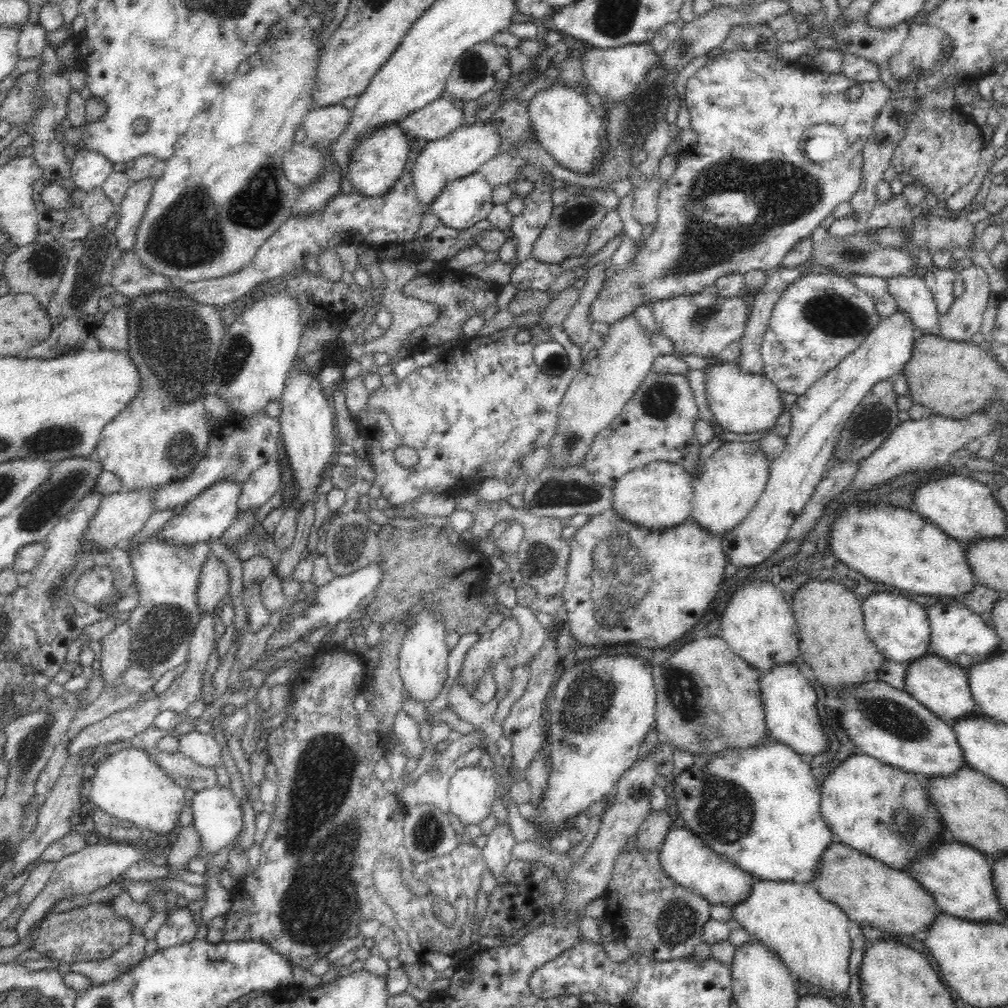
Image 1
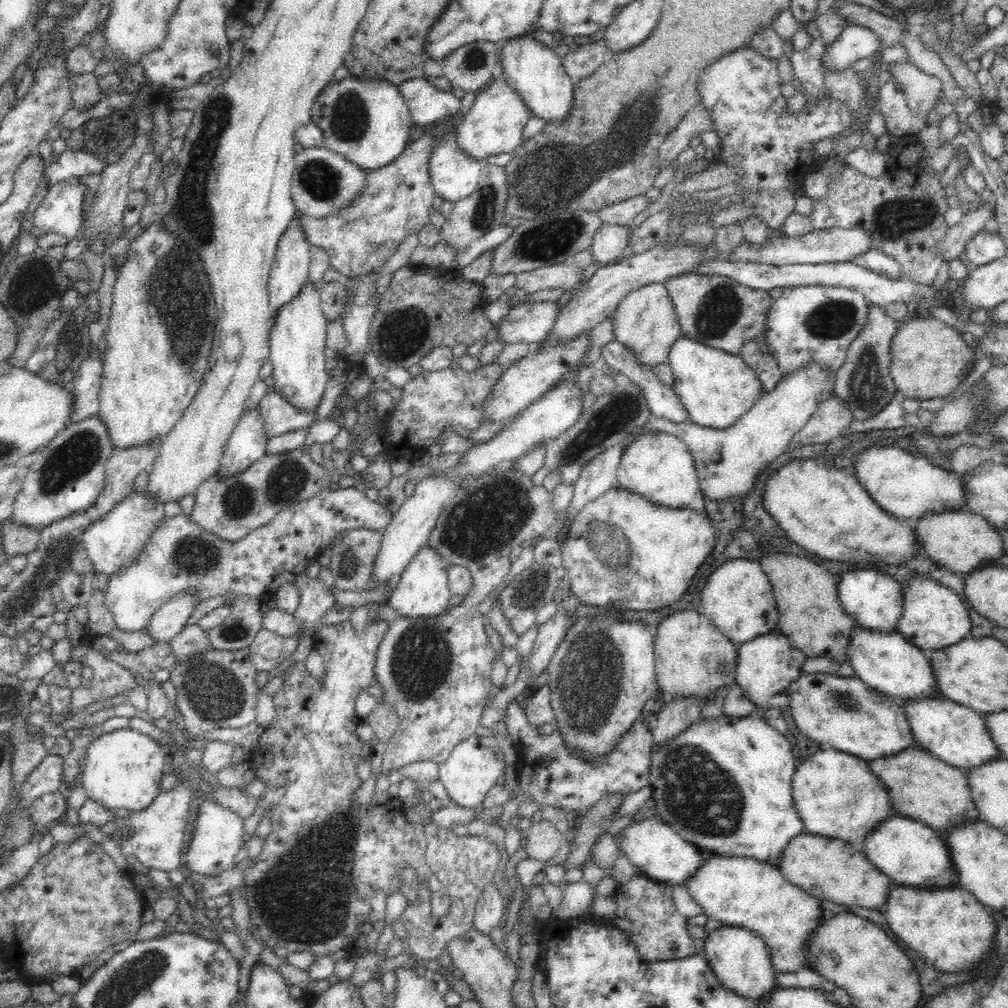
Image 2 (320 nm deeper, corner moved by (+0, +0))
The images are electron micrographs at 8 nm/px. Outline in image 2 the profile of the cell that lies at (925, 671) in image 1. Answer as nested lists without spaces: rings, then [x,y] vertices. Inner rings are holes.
[[[856,624],[848,634],[846,662],[852,665],[854,676],[883,695],[903,700],[940,695],[940,691],[936,688],[935,676],[932,675],[930,659],[927,653],[908,642],[898,630],[880,632]]]

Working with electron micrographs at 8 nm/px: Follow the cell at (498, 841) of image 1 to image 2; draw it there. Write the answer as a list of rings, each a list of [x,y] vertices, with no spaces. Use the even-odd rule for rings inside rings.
[[[493,884],[488,885],[476,903],[472,929],[490,936],[492,930],[498,927],[504,907],[504,899],[500,892]]]

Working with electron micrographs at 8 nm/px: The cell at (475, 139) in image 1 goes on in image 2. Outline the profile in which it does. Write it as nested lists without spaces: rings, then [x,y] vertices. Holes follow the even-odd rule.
[[[500,76],[476,93],[470,112],[458,126],[458,145],[466,155],[480,162],[489,156],[512,154],[523,142],[526,123],[532,116],[520,94]]]

